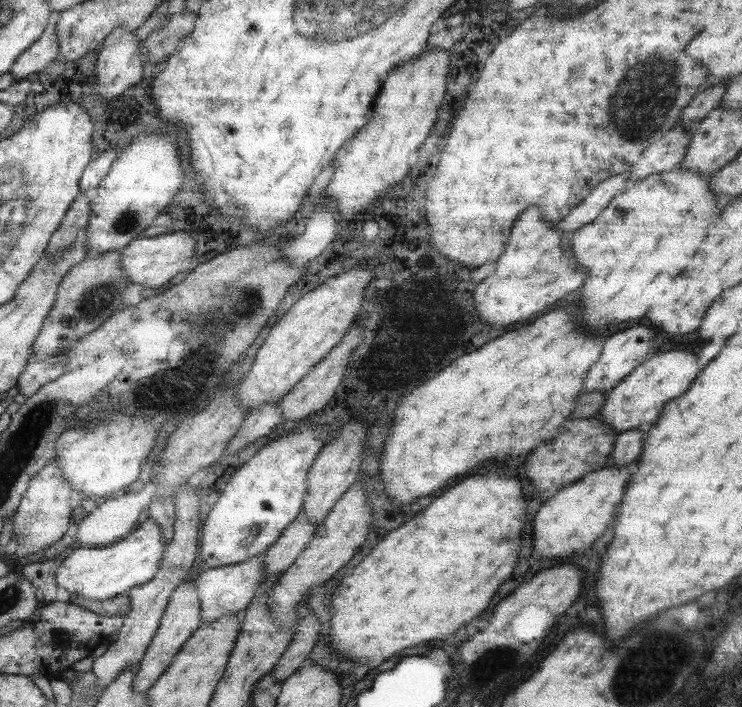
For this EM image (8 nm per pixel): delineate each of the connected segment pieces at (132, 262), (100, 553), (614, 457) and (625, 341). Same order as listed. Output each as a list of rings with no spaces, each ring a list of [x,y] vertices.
[[[168,232],[155,237],[140,236],[120,252],[120,262],[128,282],[140,284],[143,288],[158,288],[186,266],[186,260],[190,260],[190,256],[194,254],[194,248],[196,242],[186,232]]]
[[[149,518],[138,525],[132,535],[119,542],[112,543],[110,546],[75,549],[74,553],[69,555],[65,564],[58,570],[58,584],[64,589],[65,596],[71,596],[74,593],[74,596],[78,596],[78,598],[82,596],[82,598],[88,598],[88,600],[90,598],[98,600],[98,602],[110,600],[110,598],[118,596],[118,594],[129,594],[131,589],[146,584],[146,582],[152,581],[157,576],[158,569],[161,568],[162,557],[165,556],[166,546],[157,523]]]
[[[649,427],[634,428],[634,430],[626,430],[626,432],[618,434],[618,440],[614,443],[613,453],[610,456],[611,466],[631,468],[635,464],[644,447],[647,429]]]
[[[636,326],[626,332],[610,336],[606,340],[606,350],[602,349],[602,358],[598,360],[598,366],[594,366],[594,370],[590,370],[590,374],[586,376],[586,386],[582,388],[582,392],[609,393],[623,378],[649,358],[649,347],[656,340],[656,334],[658,330],[654,326]]]

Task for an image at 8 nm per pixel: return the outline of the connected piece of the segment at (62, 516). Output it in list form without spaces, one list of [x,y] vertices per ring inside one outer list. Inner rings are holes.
[[[55,460],[34,478],[20,505],[14,520],[13,537],[18,539],[19,546],[25,548],[28,554],[42,552],[44,548],[60,542],[72,526],[77,491],[72,488],[72,484],[64,478],[64,475],[66,475],[64,470]]]

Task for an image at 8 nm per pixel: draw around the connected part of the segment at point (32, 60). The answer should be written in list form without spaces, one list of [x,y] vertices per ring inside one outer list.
[[[52,16],[50,25],[46,27],[46,33],[41,41],[36,42],[28,51],[26,51],[18,60],[12,69],[12,76],[17,81],[23,81],[32,77],[33,74],[46,71],[50,64],[58,58],[61,52],[61,39],[58,33],[58,24],[60,16]]]

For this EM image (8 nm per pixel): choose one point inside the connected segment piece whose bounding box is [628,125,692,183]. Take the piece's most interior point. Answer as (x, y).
(667, 153)

